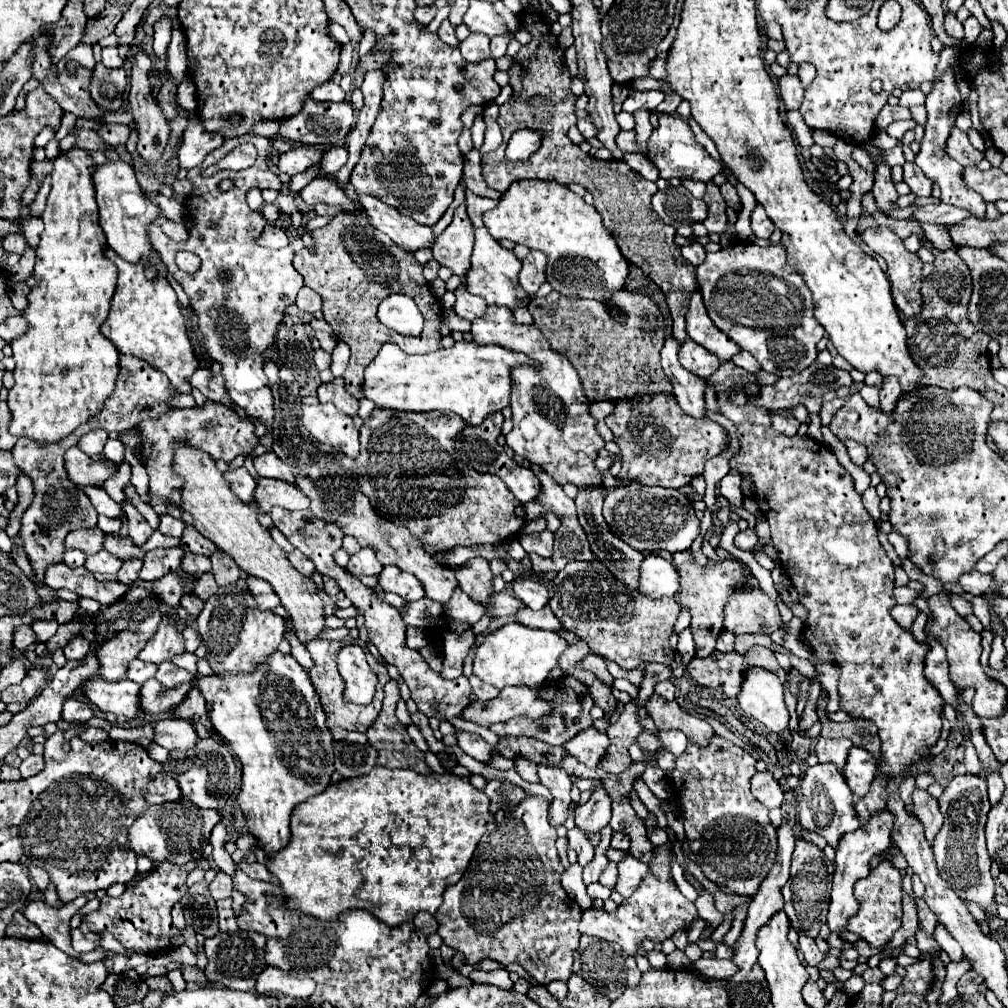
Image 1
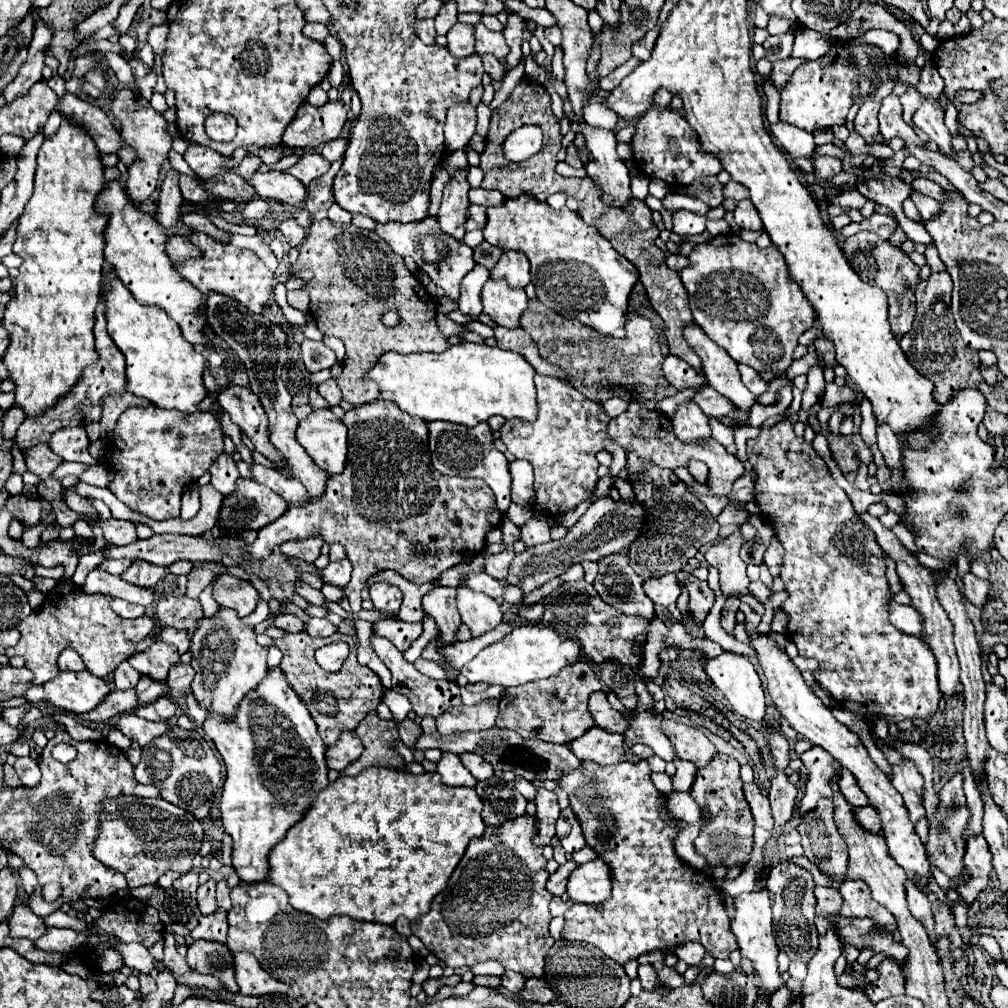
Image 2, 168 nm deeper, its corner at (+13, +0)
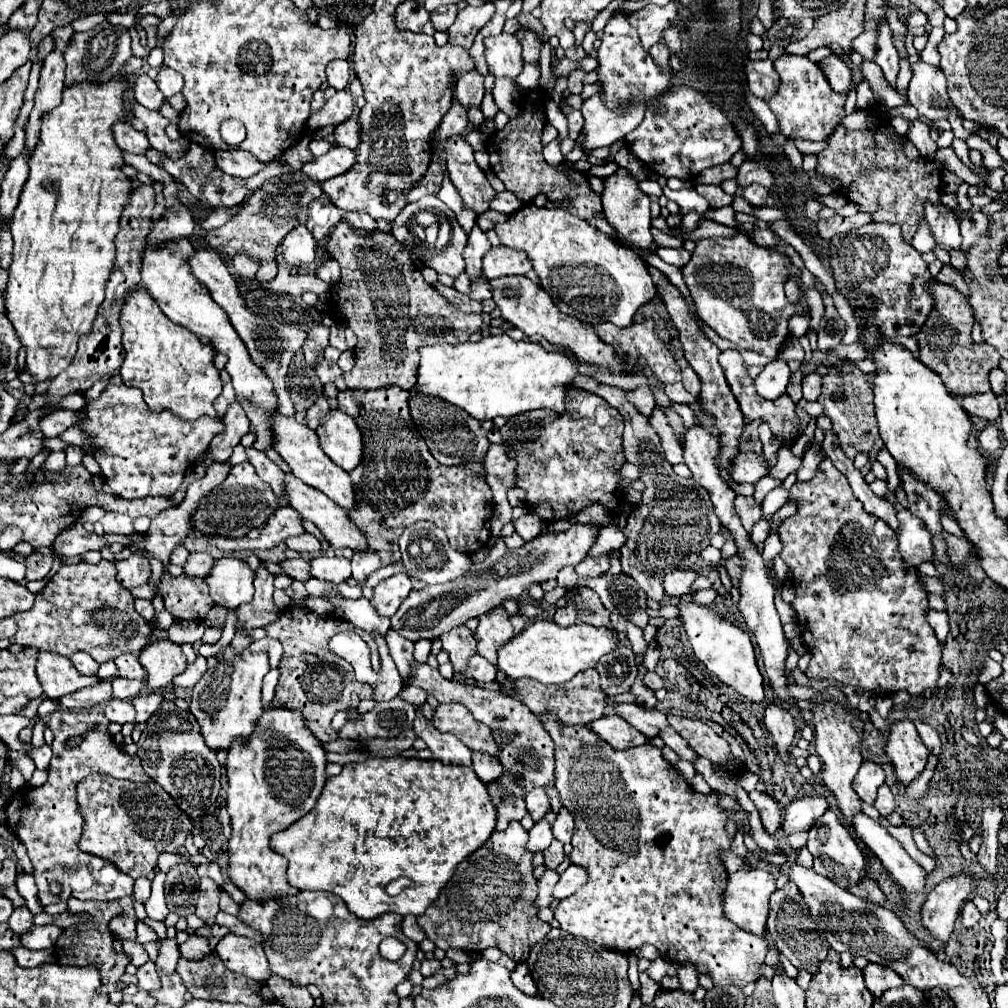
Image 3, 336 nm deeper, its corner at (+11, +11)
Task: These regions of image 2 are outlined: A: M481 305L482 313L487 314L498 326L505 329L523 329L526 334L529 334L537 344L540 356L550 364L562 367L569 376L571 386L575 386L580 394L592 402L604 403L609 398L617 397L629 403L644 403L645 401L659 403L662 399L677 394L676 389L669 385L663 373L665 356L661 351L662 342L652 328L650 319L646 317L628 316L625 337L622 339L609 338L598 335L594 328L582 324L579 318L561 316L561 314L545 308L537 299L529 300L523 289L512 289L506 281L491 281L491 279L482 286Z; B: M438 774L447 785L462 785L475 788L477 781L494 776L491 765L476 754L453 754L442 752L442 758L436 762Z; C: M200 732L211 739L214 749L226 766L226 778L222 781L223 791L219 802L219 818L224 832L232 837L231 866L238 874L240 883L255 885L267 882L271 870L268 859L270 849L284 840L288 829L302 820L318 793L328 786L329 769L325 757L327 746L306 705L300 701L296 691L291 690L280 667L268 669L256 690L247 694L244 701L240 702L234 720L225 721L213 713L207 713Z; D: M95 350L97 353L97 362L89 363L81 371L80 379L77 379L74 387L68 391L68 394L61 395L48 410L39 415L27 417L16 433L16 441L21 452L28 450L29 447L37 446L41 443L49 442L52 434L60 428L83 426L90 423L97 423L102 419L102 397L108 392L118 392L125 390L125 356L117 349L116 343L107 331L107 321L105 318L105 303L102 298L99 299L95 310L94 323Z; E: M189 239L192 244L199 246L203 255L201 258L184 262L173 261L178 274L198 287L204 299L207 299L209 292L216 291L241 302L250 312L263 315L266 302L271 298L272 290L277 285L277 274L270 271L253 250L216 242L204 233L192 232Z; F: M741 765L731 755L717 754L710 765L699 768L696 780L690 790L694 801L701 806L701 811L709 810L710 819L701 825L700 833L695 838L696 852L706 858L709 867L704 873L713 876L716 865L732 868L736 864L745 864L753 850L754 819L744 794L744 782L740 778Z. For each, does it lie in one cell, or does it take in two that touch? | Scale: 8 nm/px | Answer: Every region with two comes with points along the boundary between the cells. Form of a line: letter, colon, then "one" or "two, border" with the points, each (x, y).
A: two, border (529, 300), (529, 310), (521, 319), (521, 328)
B: two, border (460, 755), (459, 757), (463, 765), (477, 780)
C: one
D: one
E: one
F: one

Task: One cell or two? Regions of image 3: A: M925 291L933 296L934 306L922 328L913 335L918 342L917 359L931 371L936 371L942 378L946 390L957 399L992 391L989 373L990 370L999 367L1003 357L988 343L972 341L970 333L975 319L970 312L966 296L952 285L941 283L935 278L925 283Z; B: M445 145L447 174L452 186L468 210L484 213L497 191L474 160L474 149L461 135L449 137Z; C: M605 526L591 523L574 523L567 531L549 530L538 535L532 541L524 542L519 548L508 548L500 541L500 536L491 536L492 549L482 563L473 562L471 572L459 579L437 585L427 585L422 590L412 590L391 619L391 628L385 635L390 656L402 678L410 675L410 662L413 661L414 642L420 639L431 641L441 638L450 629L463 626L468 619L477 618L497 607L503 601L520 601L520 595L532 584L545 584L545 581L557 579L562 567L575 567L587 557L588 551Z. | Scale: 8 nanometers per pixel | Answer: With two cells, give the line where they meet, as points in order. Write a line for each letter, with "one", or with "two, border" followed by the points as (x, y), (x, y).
A: one
B: one
C: two, border (391, 628), (402, 636), (413, 642)

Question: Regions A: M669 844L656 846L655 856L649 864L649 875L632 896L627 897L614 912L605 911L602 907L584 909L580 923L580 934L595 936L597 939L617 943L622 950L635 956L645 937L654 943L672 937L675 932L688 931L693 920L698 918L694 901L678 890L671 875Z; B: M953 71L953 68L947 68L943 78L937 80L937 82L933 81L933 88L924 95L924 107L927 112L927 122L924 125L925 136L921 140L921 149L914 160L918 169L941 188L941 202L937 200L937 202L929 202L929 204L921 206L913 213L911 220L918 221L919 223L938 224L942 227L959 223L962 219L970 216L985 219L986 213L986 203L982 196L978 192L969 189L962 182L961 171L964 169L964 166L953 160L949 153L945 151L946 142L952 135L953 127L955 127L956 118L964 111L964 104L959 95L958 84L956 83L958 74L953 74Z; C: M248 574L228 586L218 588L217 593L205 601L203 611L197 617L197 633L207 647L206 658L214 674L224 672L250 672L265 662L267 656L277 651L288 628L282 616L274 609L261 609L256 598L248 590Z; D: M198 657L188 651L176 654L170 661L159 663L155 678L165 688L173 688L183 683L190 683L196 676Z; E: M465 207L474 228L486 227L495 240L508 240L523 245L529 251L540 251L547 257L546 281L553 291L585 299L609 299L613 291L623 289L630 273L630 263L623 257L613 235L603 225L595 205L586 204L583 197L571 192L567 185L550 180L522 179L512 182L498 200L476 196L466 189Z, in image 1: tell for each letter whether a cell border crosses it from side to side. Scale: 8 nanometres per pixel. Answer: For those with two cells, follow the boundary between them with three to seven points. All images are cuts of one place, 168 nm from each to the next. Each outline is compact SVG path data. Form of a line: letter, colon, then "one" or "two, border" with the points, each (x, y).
A: one
B: two, border (941, 201), (964, 207), (971, 215)
C: one
D: two, border (170, 661), (182, 668), (194, 675)
E: two, border (498, 200), (494, 206), (482, 215), (482, 222), (484, 224)

